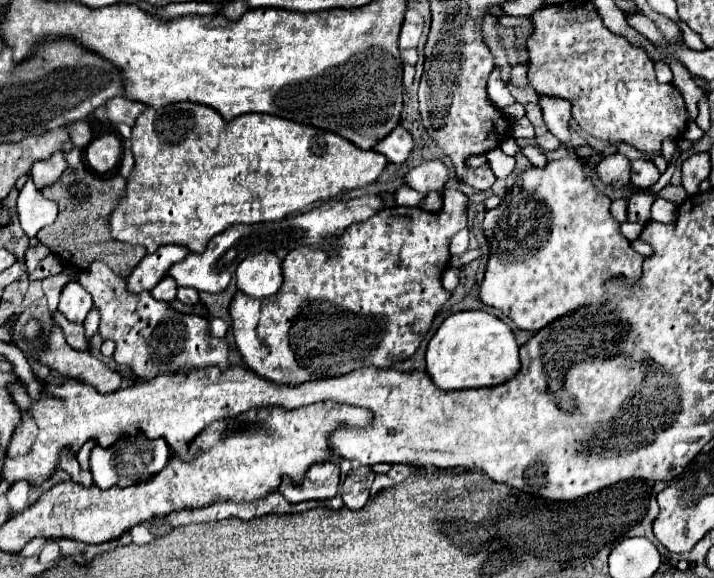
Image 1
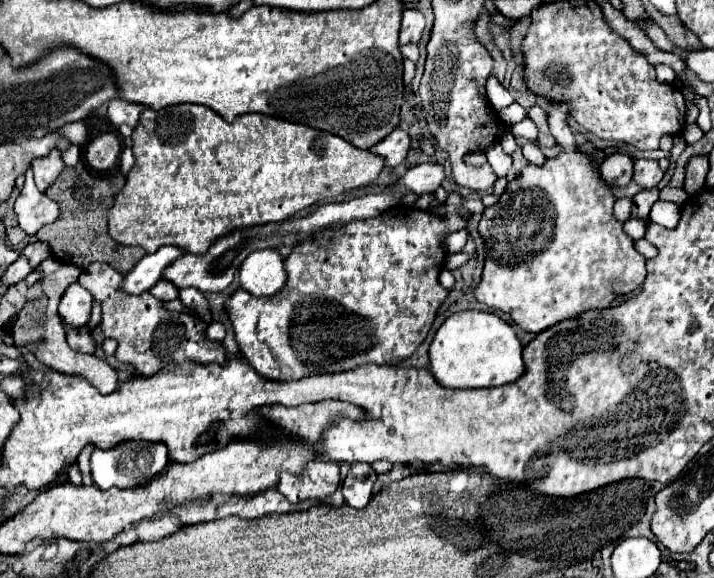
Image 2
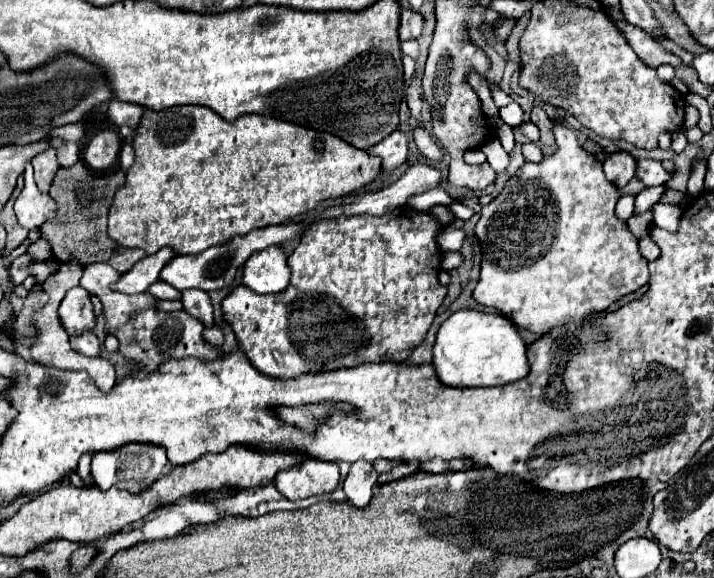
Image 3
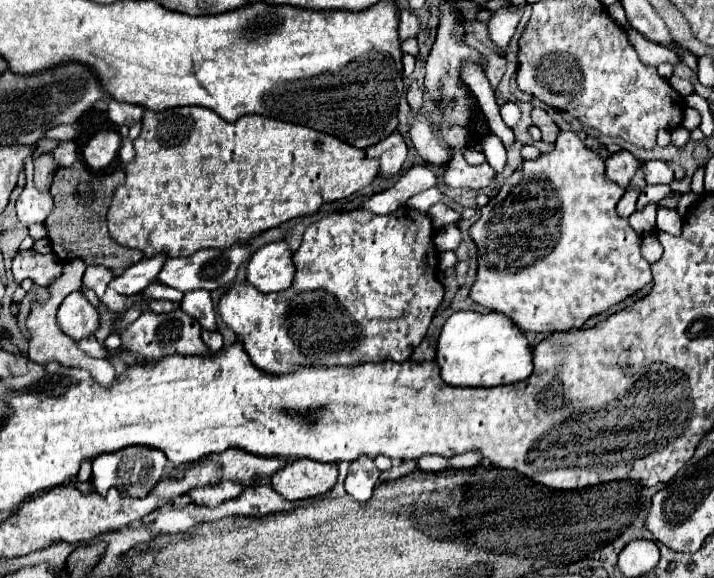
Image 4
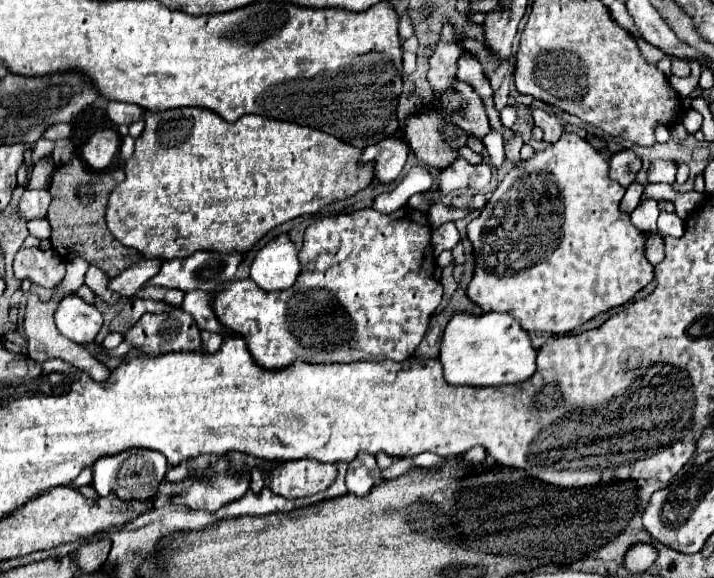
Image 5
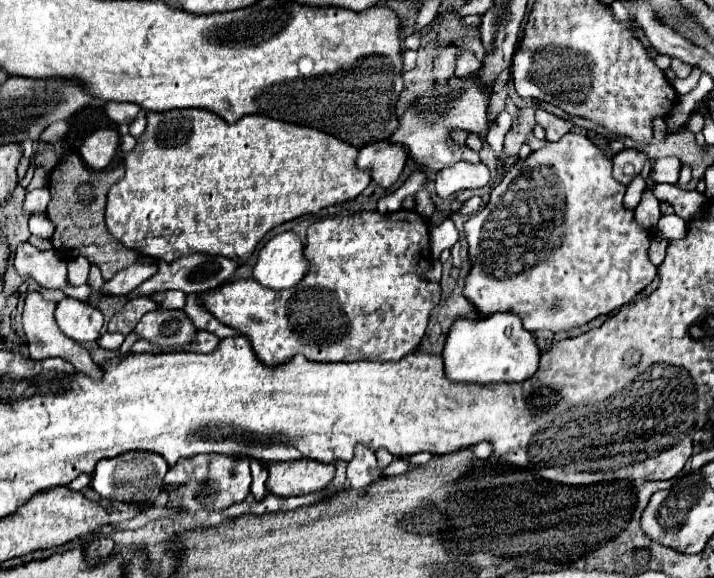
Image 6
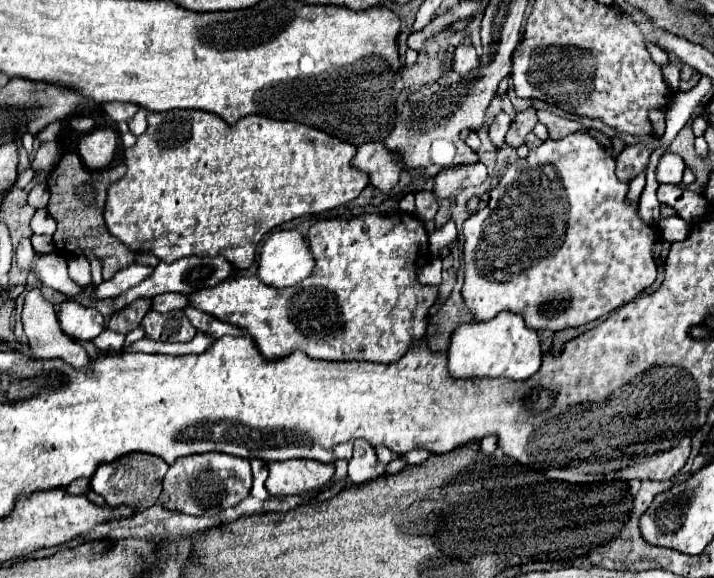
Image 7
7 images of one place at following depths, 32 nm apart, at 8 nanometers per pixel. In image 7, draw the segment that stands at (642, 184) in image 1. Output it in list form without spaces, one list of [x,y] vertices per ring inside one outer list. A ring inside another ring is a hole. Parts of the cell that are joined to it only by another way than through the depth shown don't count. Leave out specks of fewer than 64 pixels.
[[[664,154],[658,164],[656,176],[658,176],[658,182],[664,182],[664,184],[680,184],[684,170],[686,170],[686,164],[678,154]]]

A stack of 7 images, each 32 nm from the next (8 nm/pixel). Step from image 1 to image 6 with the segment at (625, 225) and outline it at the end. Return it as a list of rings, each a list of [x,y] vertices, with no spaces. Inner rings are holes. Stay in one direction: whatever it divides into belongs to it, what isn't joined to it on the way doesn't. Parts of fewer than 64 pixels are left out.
[[[648,176],[648,180],[646,180],[646,190],[644,190],[644,194],[642,194],[642,200],[640,200],[640,204],[636,206],[636,222],[638,224],[642,224],[646,230],[650,230],[650,232],[656,232],[656,222],[658,222],[658,218],[660,218],[660,208],[658,208],[658,200],[656,200],[656,196],[652,194],[652,188],[656,186],[656,182],[652,180],[652,176]]]

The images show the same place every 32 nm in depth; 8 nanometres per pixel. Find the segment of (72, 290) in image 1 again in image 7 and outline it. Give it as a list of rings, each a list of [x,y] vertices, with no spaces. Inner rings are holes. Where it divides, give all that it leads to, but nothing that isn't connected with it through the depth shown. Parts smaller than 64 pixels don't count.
[[[64,300],[58,320],[62,330],[78,340],[94,340],[104,330],[104,318],[96,308],[86,308],[70,300]]]

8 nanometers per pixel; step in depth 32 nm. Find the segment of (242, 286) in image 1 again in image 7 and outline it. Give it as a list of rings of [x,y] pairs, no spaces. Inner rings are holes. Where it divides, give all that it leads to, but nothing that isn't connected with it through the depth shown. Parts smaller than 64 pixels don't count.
[[[280,230],[274,232],[260,250],[260,266],[258,266],[258,278],[262,278],[268,286],[274,288],[288,288],[296,286],[304,278],[308,278],[314,270],[314,256],[308,252],[308,244],[304,236],[298,230]]]

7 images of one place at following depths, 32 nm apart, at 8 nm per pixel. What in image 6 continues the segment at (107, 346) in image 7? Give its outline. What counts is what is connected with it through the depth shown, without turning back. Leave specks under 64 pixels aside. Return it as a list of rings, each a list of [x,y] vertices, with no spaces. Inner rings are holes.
[[[106,332],[106,334],[102,334],[98,340],[96,340],[96,344],[100,346],[100,348],[106,348],[106,350],[118,350],[120,346],[122,346],[122,342],[124,342],[124,336],[122,334],[114,334],[114,332]]]

